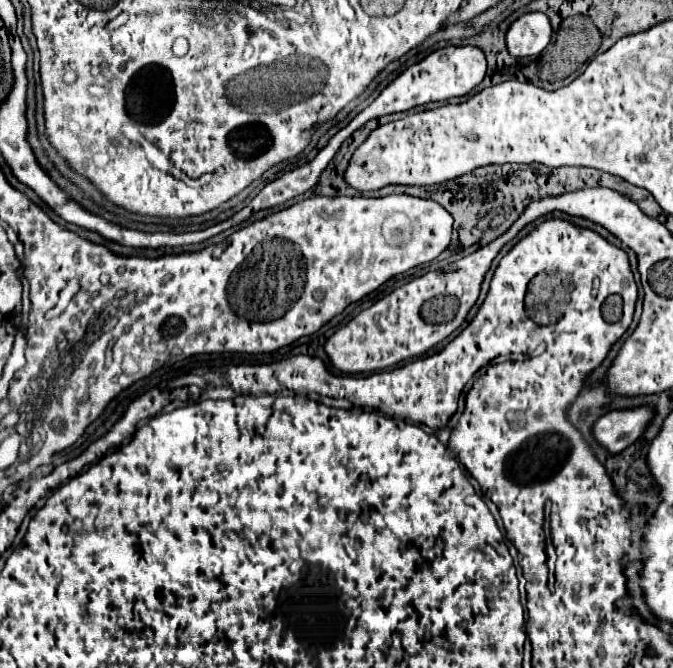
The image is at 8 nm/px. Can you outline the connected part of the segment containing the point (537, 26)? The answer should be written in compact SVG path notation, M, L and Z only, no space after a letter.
M530 12L518 18L508 34L506 34L506 46L508 52L516 58L524 56L540 56L542 50L552 40L552 26L546 14L542 12Z

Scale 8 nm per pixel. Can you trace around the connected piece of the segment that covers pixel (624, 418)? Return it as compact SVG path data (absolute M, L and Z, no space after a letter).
M652 408L612 410L596 420L592 426L594 440L610 454L620 454L626 446L634 444L648 422L652 420Z

